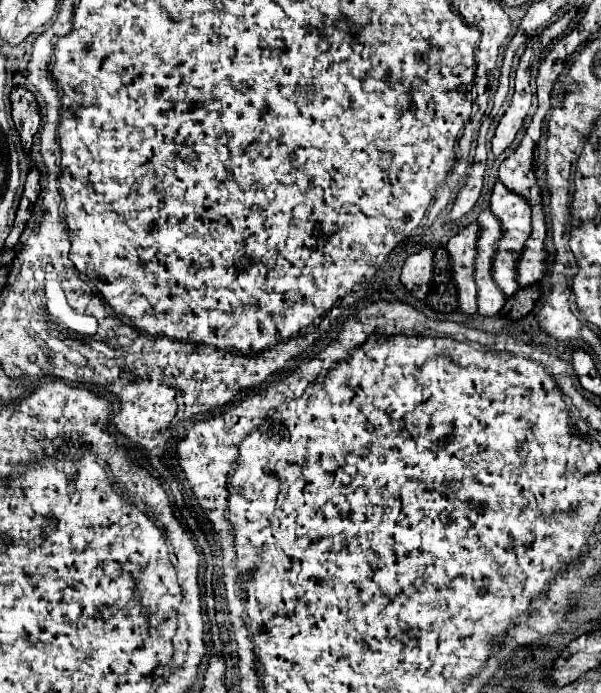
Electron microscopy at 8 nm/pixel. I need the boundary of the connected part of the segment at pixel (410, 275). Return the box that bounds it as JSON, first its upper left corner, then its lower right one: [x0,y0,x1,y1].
[400,248,434,300]

